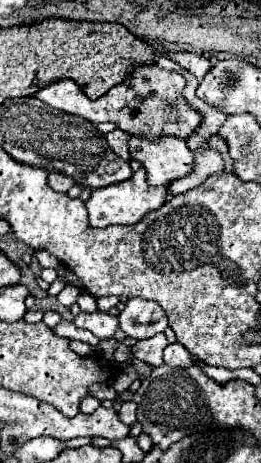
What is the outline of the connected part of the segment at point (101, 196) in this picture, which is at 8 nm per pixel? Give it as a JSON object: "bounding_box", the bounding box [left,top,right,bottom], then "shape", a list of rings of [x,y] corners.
{"bounding_box":[85,168,167,228],"shape":[[[139,168],[129,180],[93,190],[91,198],[85,202],[89,212],[89,224],[93,228],[107,228],[111,224],[137,224],[149,210],[157,210],[167,198],[167,186],[149,186],[145,180],[145,170]]]}

